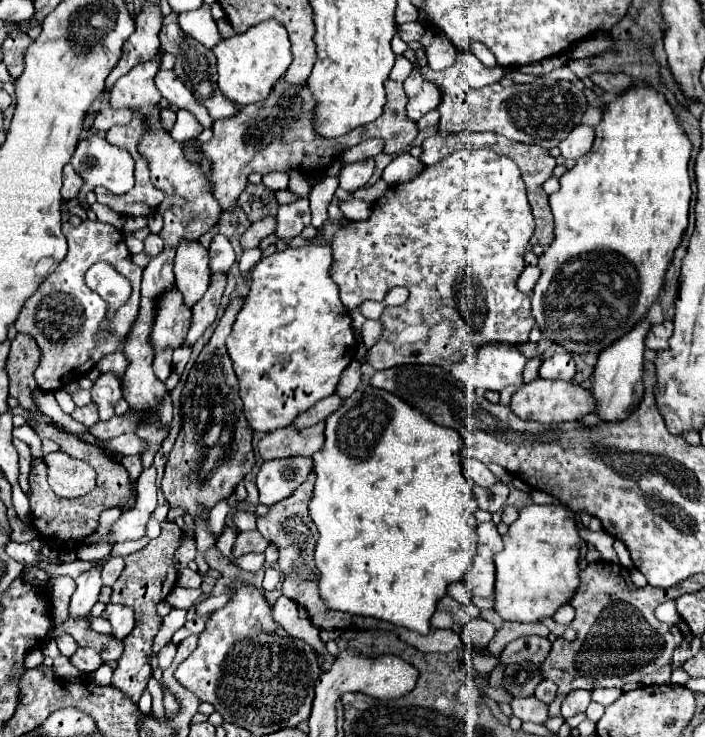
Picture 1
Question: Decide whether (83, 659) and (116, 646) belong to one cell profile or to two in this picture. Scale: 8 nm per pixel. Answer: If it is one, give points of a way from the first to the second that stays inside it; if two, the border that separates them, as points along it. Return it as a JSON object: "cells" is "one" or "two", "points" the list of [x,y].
{"cells":"two","points":[[85,646],[95,649],[105,662]]}

